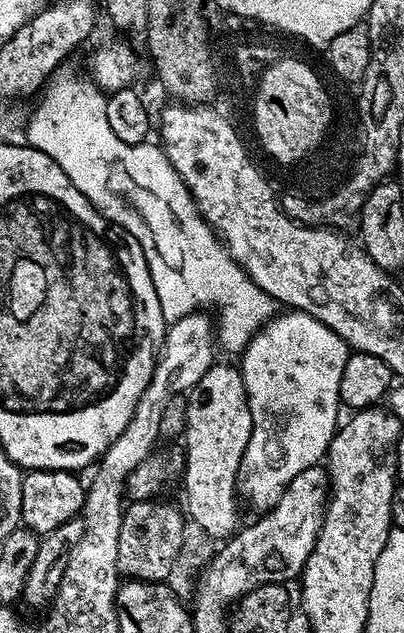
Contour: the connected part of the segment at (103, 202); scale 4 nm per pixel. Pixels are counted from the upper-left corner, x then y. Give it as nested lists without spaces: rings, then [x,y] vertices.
[[[90,79],[87,80],[59,80],[55,85],[52,83],[50,87],[42,93],[42,96],[44,95],[43,101],[36,106],[35,113],[32,114],[31,120],[29,116],[25,124],[26,143],[32,148],[49,154],[49,158],[53,158],[53,162],[57,162],[57,166],[61,166],[61,170],[65,170],[65,174],[69,174],[69,182],[73,182],[73,186],[77,186],[77,190],[81,190],[81,194],[85,194],[85,198],[89,198],[89,202],[94,206],[97,212],[101,213],[106,220],[110,220],[112,224],[121,226],[126,235],[137,238],[137,242],[141,246],[141,250],[147,259],[147,265],[151,271],[151,277],[153,278],[153,286],[157,290],[157,302],[161,302],[161,314],[167,321],[174,322],[194,312],[216,308],[216,310],[219,311],[219,320],[217,316],[218,343],[222,345],[222,347],[224,344],[225,347],[236,348],[236,350],[246,348],[248,342],[254,338],[256,332],[260,331],[260,329],[266,325],[267,321],[276,315],[276,301],[272,300],[269,294],[265,294],[260,290],[259,287],[247,277],[246,270],[228,254],[226,248],[223,246],[222,240],[216,236],[214,228],[204,220],[203,213],[200,212],[199,208],[195,205],[195,200],[191,197],[190,190],[185,186],[185,182],[180,178],[175,167],[169,162],[169,158],[164,154],[162,147],[155,145],[154,148],[154,143],[151,142],[145,144],[121,142],[121,138],[117,138],[117,134],[113,134],[113,130],[109,126],[109,118],[105,118],[107,96],[97,85],[90,84],[90,82],[95,82],[92,82]]]

